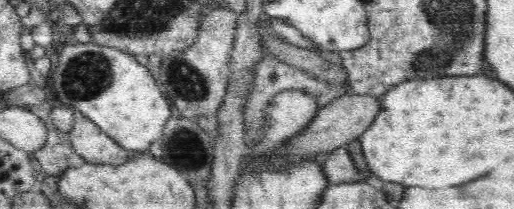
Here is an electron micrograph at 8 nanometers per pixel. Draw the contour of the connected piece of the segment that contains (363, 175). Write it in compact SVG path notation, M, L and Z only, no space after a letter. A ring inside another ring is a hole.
M342 146L327 154L321 167L330 185L366 180L370 176L369 171L359 172L353 164L349 153Z

